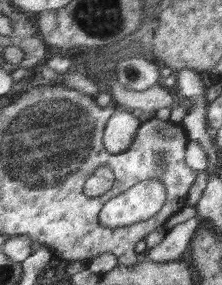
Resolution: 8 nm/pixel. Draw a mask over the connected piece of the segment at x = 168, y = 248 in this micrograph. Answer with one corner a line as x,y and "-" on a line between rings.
197,216
193,217
191,220
177,224
174,228
168,230
167,235
163,237
163,241
149,249
146,261
163,263
181,259
185,248
191,242
194,232
199,227
198,219

